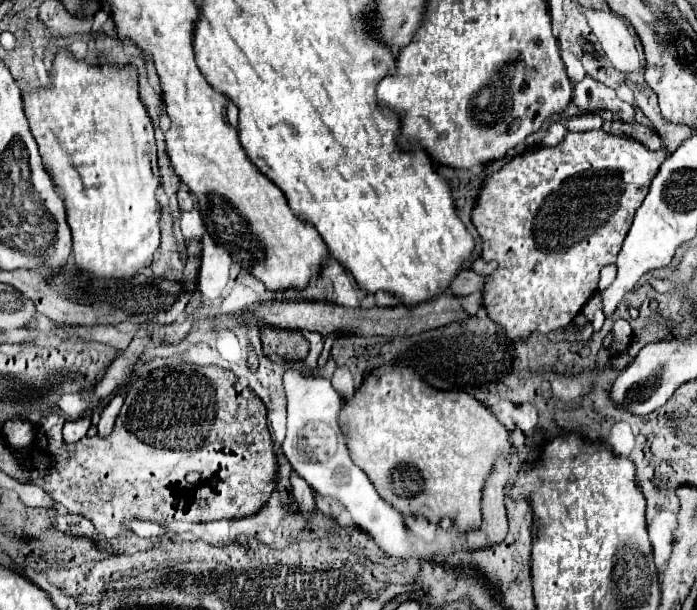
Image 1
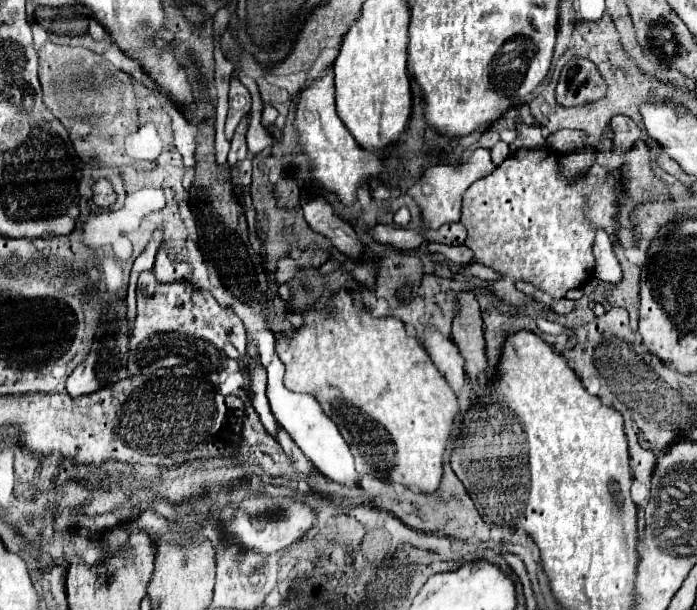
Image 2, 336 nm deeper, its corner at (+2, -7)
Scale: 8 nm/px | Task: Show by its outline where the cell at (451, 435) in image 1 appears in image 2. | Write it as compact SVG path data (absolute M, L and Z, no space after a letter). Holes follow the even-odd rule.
M340 291L338 295L334 295L326 307L322 311L318 309L310 309L304 313L304 327L300 327L294 335L290 335L288 339L282 339L278 337L276 339L276 351L278 351L278 357L282 359L282 363L286 365L286 377L284 377L284 385L290 389L290 391L296 391L296 393L308 393L314 395L322 409L326 411L326 415L340 427L340 433L344 435L344 439L348 441L350 445L350 451L356 459L356 471L362 473L362 475L374 475L374 477L382 477L384 481L392 481L392 483L400 483L404 487L410 487L414 491L420 491L420 493L434 493L438 487L440 487L440 481L442 481L442 463L444 463L444 451L448 447L448 441L452 437L452 429L454 429L454 421L456 421L456 415L460 413L458 409L458 401L456 401L456 395L454 391L450 389L448 381L444 379L444 375L436 369L436 365L432 363L432 359L428 357L426 349L418 343L416 337L410 337L404 329L404 323L400 319L394 319L394 317L382 317L382 319L374 319L368 311L364 311L362 307L362 297L360 293L352 295L348 291ZM332 307L336 307L336 315L332 315Z

